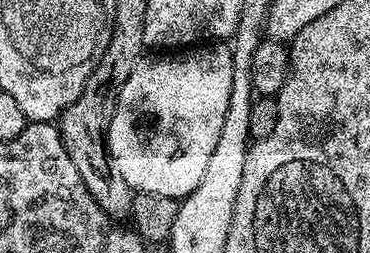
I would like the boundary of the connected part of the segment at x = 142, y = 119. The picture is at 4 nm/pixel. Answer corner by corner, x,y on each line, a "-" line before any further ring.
225,44
214,46
217,46
214,50
193,48
188,52
177,52
174,58
145,56
135,64
135,68
131,68
117,97
107,145
113,169
135,192
180,200
195,189
199,180
203,180
207,160
211,160
211,152
215,152
215,144
219,144
219,132
223,128
223,116
227,116
233,79
230,47

